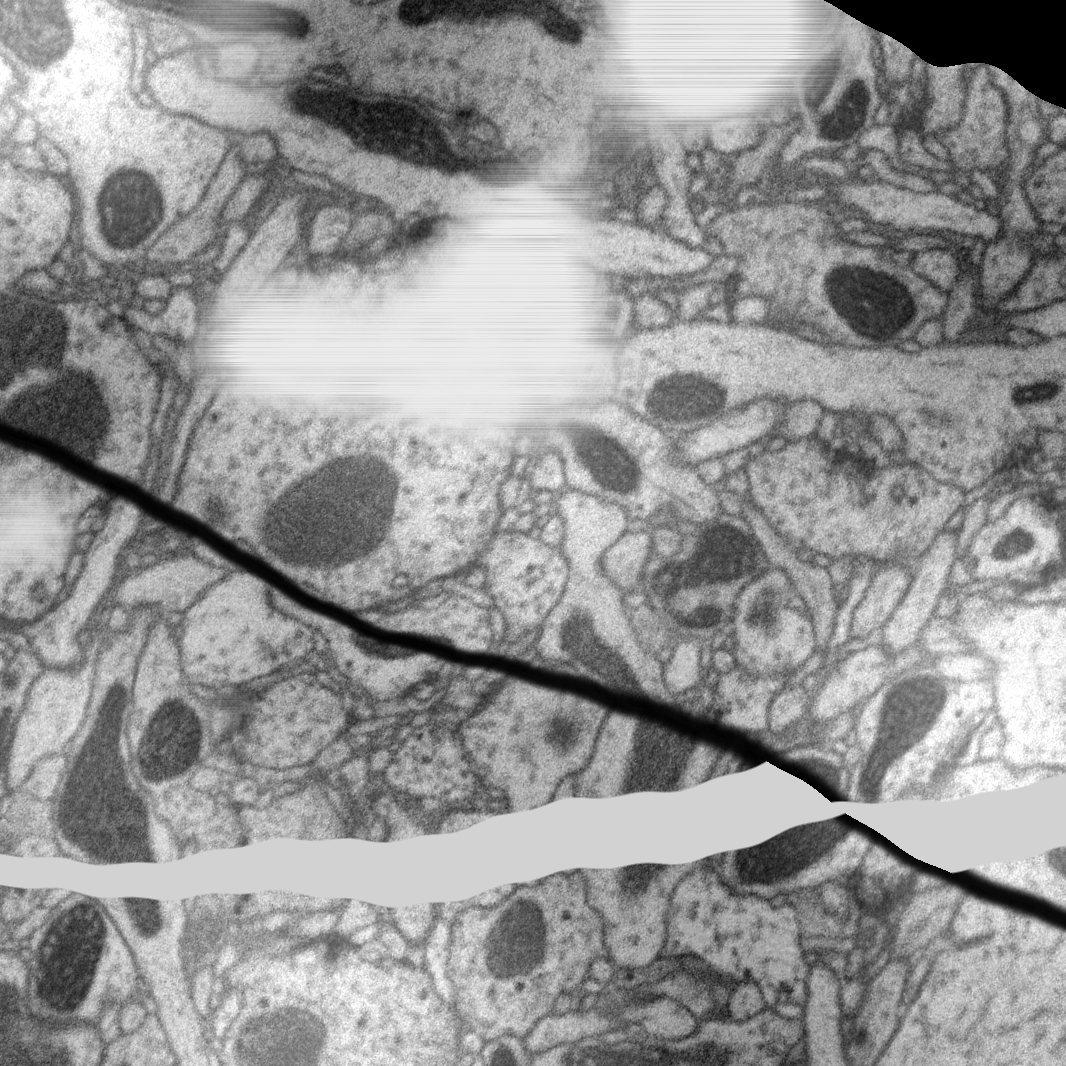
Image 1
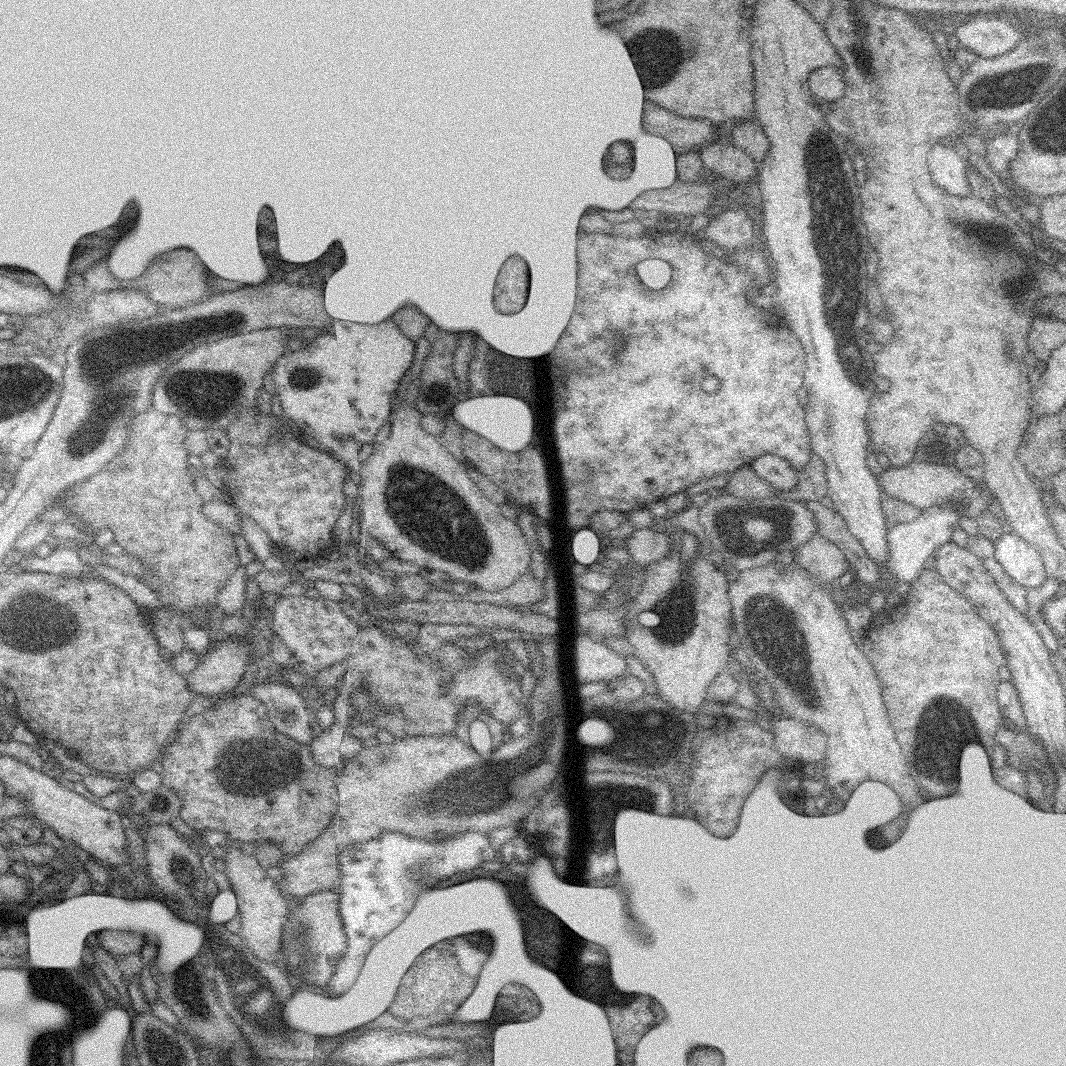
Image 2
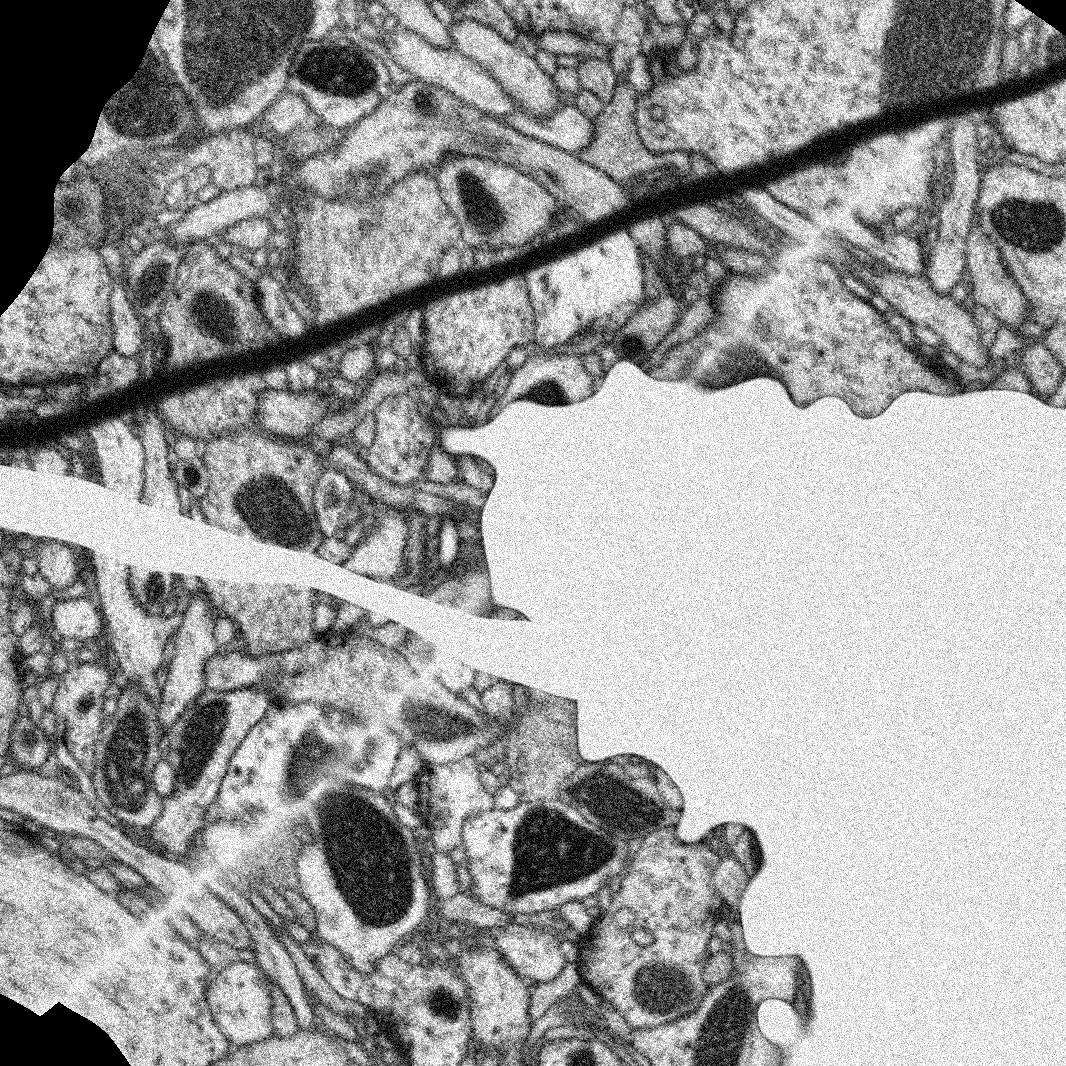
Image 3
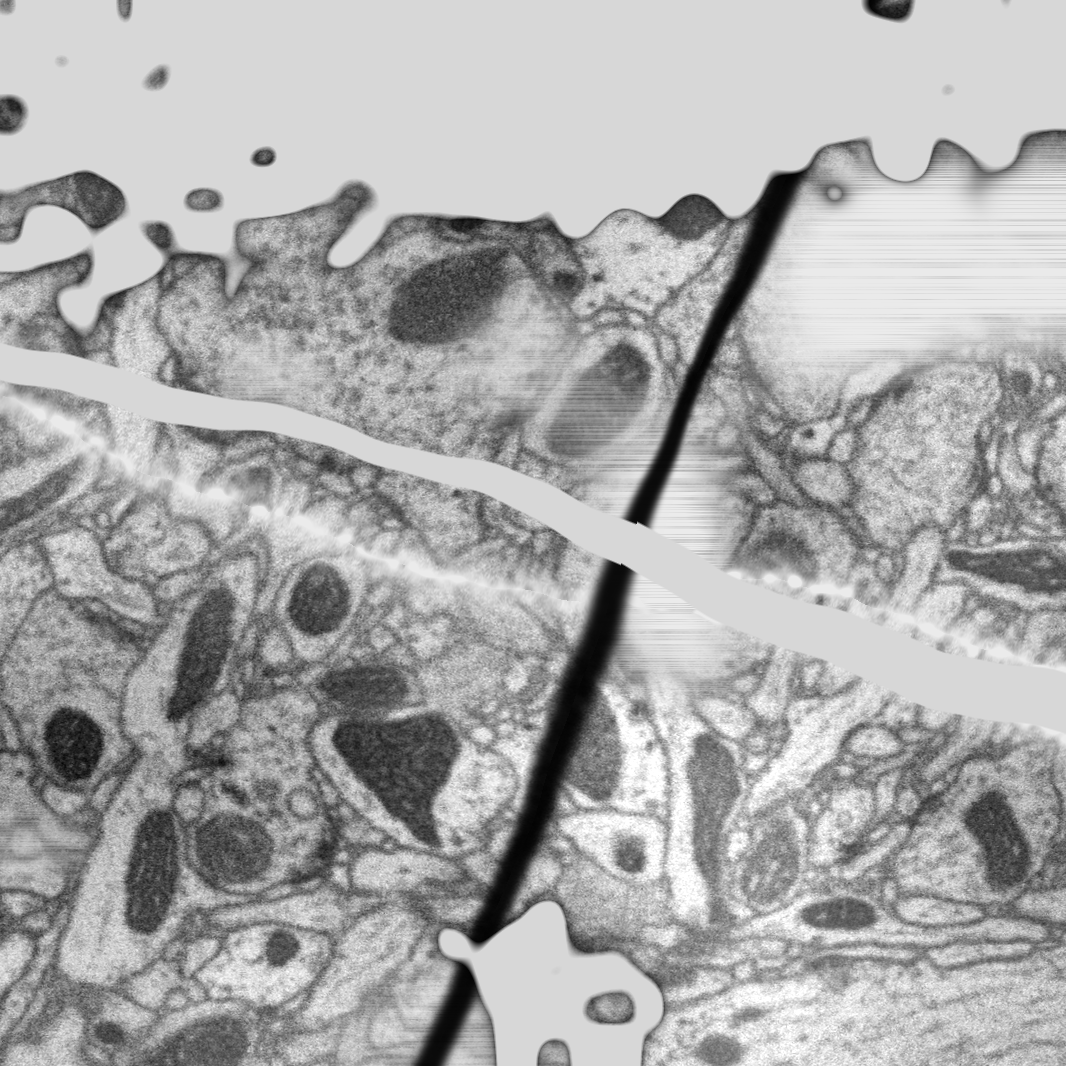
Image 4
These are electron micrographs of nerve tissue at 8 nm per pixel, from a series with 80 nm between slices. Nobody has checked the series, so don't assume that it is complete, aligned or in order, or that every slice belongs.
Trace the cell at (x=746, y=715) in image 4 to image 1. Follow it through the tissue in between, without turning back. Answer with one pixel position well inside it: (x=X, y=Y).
(x=658, y=746)

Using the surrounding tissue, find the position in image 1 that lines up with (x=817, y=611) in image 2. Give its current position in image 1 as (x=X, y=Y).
(x=689, y=351)

